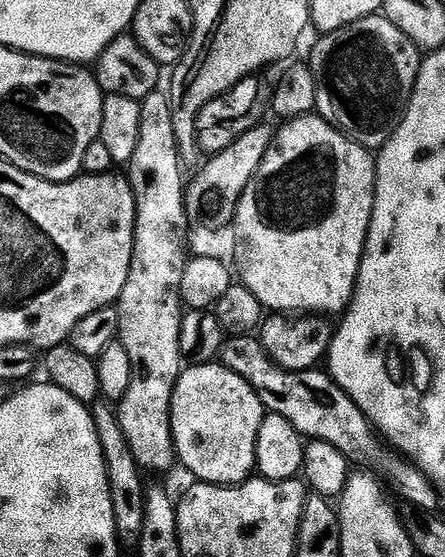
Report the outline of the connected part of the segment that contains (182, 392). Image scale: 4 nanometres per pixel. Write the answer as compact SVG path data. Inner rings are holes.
M201 363L205 365L193 365L182 368L178 378L173 383L173 398L169 401L169 427L173 432L173 453L178 462L185 464L185 469L189 473L194 473L197 481L208 481L211 485L232 485L240 483L254 472L256 466L256 439L260 430L261 422L267 412L261 404L259 395L247 384L235 371L231 371L227 366L220 363Z

